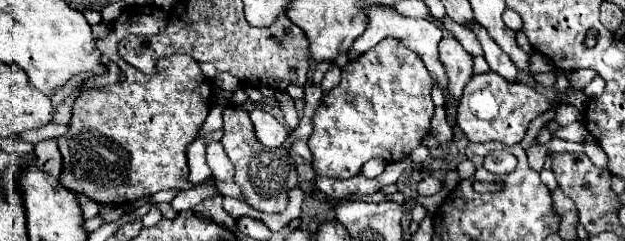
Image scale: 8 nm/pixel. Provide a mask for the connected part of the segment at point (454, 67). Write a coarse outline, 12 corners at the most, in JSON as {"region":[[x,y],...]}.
{"region":[[443,37],[439,59],[451,81],[447,122],[454,126],[473,57],[455,37]]}

